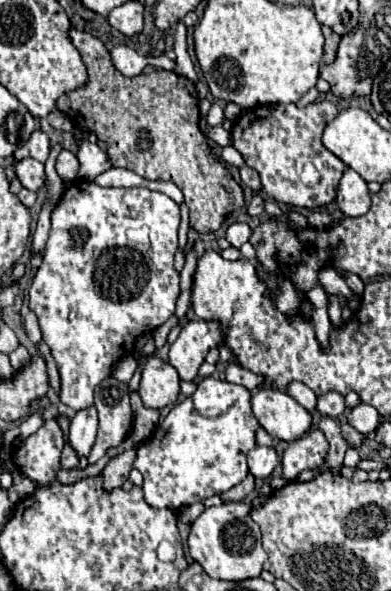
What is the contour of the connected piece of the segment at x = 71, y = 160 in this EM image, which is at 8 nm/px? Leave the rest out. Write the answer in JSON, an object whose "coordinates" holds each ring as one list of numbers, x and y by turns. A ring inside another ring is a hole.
{"coordinates":[[61,150,61,154,57,156,57,174,61,180,75,180,79,172,79,160,73,152,69,150]]}

